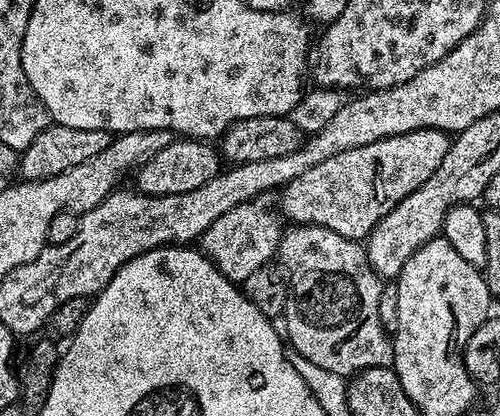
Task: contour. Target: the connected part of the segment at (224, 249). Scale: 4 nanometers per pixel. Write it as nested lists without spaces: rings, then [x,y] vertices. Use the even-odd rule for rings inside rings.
[[[264,197],[252,198],[250,202],[231,208],[231,212],[223,212],[207,232],[199,239],[199,249],[205,257],[211,259],[215,268],[227,276],[227,280],[244,284],[247,276],[259,268],[269,266],[274,261],[281,244],[283,218],[280,213]],[[274,210],[274,211],[273,211]]]

